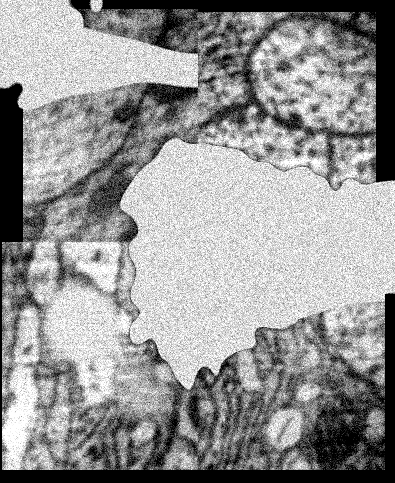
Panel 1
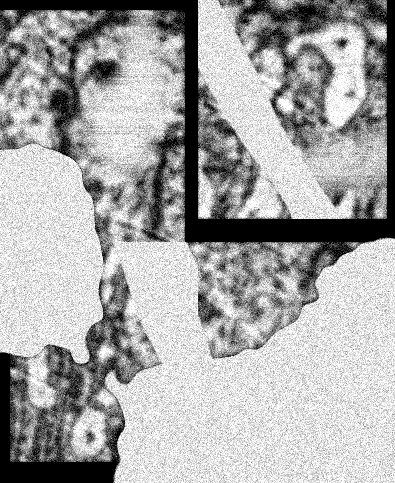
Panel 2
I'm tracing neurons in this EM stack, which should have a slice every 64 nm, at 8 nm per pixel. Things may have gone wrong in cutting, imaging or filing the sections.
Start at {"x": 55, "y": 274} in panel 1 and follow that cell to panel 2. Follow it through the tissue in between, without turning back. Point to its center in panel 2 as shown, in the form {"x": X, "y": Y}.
{"x": 267, "y": 65}

